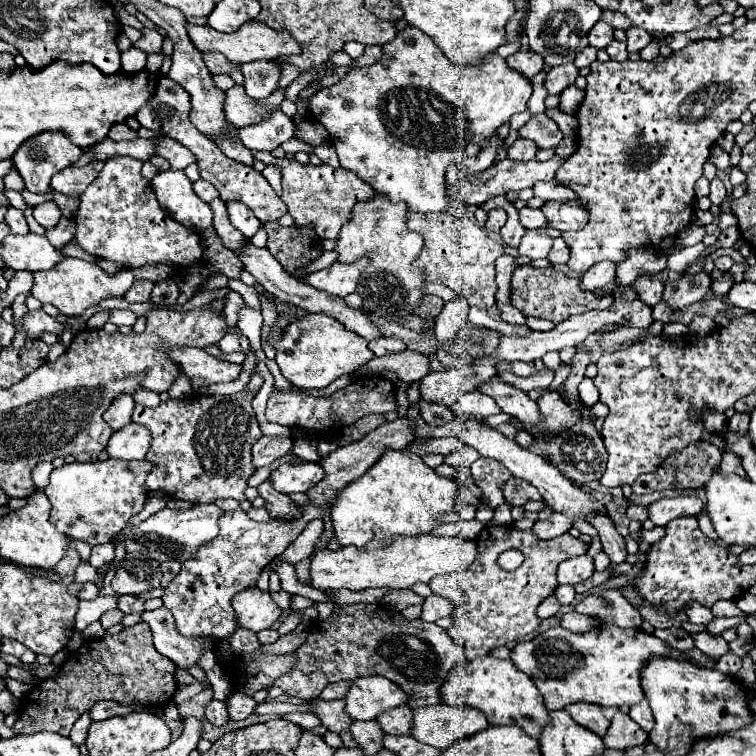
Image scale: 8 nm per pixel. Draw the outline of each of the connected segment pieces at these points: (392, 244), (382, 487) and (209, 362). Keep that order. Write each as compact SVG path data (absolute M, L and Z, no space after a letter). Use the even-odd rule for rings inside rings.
M378 195L376 201L360 203L352 211L352 221L342 227L342 231L338 235L338 241L336 241L336 247L334 247L334 251L338 253L340 263L354 263L354 261L358 261L362 257L370 259L370 265L364 269L364 275L362 275L362 285L356 291L364 299L362 311L366 315L384 317L384 319L394 321L394 323L408 321L414 315L414 311L418 309L420 299L424 295L424 283L426 283L424 271L414 265L414 261L418 259L424 243L422 243L420 235L406 229L406 213L408 213L406 203L392 203L384 195Z
M388 449L378 463L350 483L332 505L330 517L336 539L340 545L364 549L374 539L374 527L382 529L386 545L394 541L394 535L426 535L440 525L440 517L456 509L456 491L458 485L454 479L440 477L416 453Z
M174 347L172 359L176 359L176 363L180 363L180 369L192 379L194 389L212 383L234 381L242 371L240 365L212 357L204 349L194 347Z

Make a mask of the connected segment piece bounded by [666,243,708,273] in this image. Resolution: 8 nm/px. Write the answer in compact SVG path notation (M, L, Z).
M698 243L694 247L686 247L686 249L674 249L670 255L668 255L668 265L666 269L668 271L676 271L676 273L684 273L684 269L694 263L708 247L704 243Z

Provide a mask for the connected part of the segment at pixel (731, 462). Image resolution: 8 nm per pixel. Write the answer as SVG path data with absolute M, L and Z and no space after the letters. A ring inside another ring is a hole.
M724 451L722 453L722 463L720 463L718 471L722 471L722 473L736 473L740 477L746 475L746 471L742 467L742 459L736 453L732 453L732 451Z

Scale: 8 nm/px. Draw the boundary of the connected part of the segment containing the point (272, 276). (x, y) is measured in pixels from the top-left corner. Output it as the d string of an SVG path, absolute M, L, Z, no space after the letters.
M248 245L248 255L246 255L246 257L240 257L240 261L244 263L244 269L250 271L250 273L260 281L262 289L264 289L268 295L272 295L272 297L276 297L276 299L280 299L280 301L284 301L284 303L292 303L292 305L296 305L296 307L302 307L302 309L306 309L308 313L326 313L328 317L338 319L348 331L356 331L358 335L362 335L362 337L368 339L368 341L380 337L380 331L366 319L366 315L364 315L360 309L348 307L342 297L328 295L326 291L318 291L318 289L314 289L314 287L308 287L308 285L302 283L300 279L292 277L290 273L284 271L284 267L282 267L266 249Z

